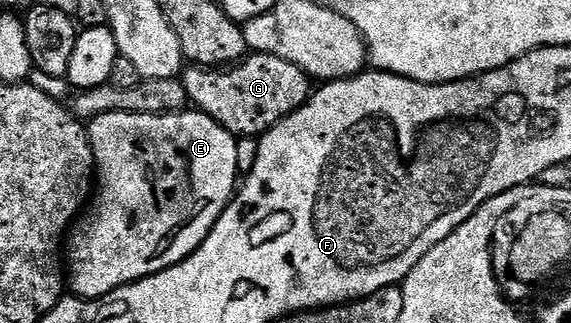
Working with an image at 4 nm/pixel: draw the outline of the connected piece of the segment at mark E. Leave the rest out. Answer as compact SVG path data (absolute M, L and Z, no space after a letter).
M197 109L176 111L173 115L133 115L119 111L104 113L100 117L89 120L88 134L94 150L97 190L93 192L88 206L81 212L80 217L74 220L68 232L68 238L64 243L64 267L68 272L69 290L71 287L74 290L71 292L77 298L102 299L117 287L123 287L129 283L139 283L141 279L147 279L149 275L158 275L164 269L175 267L177 263L183 263L206 240L208 233L224 213L226 204L236 194L236 184L240 179L240 172L237 169L238 139L225 131L219 123L212 121L212 117L208 117L203 111Z

